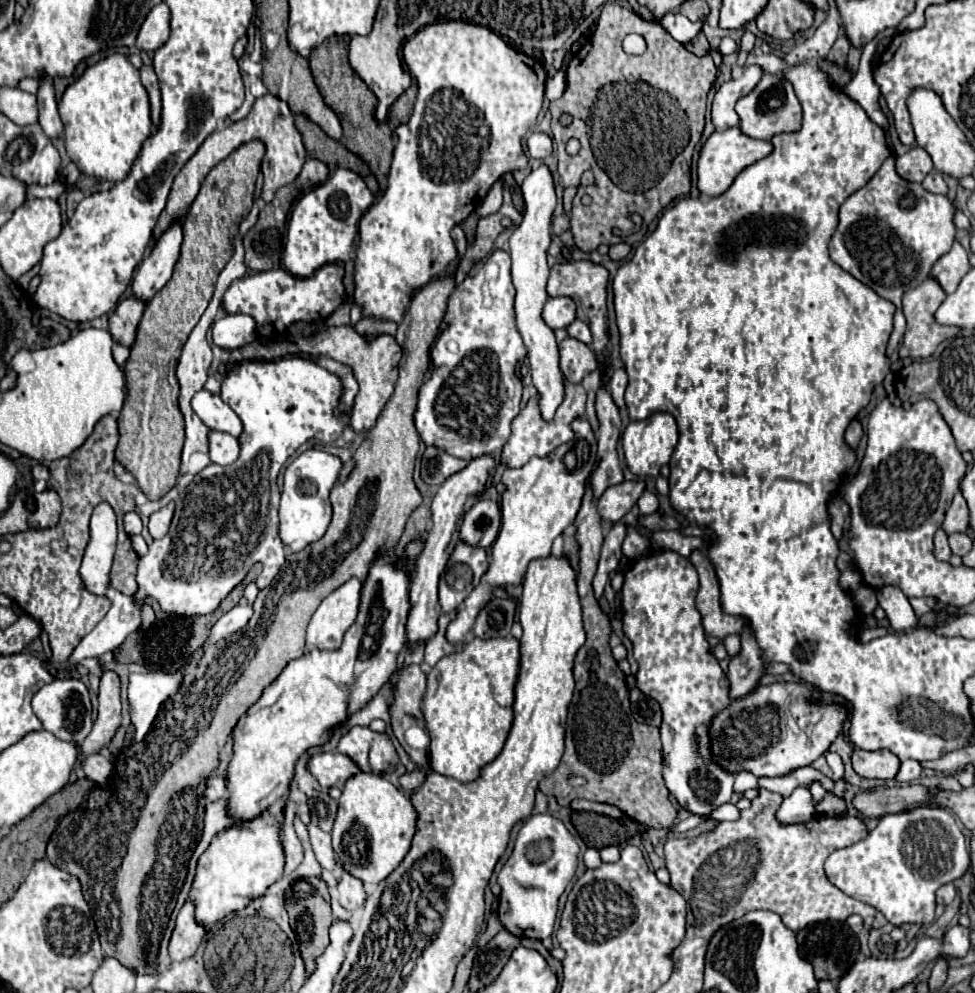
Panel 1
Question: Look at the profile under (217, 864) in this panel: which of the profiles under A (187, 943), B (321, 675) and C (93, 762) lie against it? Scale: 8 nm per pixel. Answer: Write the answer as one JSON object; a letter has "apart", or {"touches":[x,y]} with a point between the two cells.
{"A":{"touches":[195,914]},"B":{"touches":[251,818]},"C":"apart"}

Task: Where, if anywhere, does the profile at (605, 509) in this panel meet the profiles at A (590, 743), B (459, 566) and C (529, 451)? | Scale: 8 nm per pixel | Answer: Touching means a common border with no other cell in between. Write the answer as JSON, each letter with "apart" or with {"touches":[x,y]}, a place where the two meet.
{"A":{"touches":[599,513]},"B":"apart","C":"apart"}

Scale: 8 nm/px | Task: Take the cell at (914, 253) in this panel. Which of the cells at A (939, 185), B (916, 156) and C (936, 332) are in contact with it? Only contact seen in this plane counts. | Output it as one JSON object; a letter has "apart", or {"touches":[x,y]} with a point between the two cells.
{"A":{"touches":[931,192]},"B":{"touches":[901,176]},"C":{"touches":[913,288]}}

